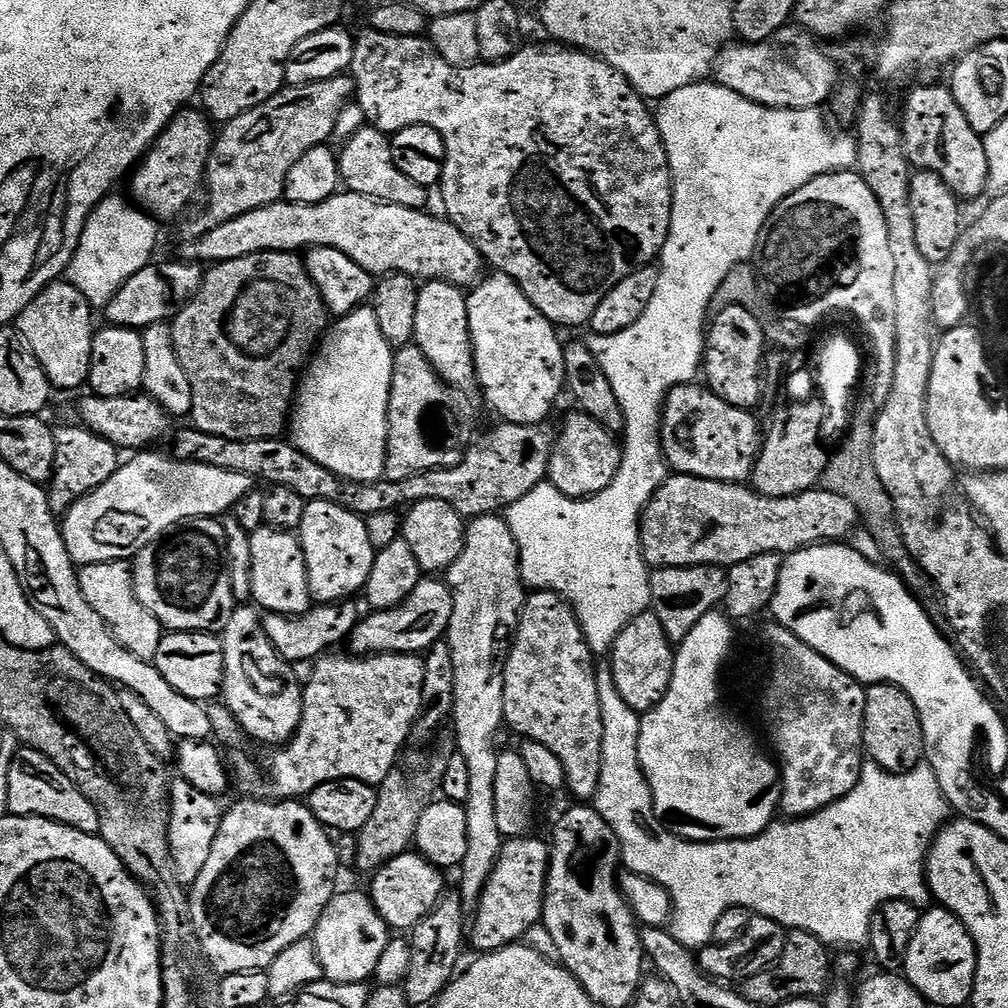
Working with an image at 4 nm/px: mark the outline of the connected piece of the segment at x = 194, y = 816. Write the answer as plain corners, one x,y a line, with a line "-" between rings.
176,778
170,784
170,815
168,818
168,841
172,844
172,866
180,883
191,886
202,874
202,866
210,858
210,846
214,846
214,838
220,829
222,815
221,801
214,796
202,794
202,790
194,790
190,782

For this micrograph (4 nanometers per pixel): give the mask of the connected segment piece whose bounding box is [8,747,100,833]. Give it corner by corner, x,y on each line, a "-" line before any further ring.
21,747
16,753
8,775
8,812
13,816
41,816
47,820
56,820
60,824
69,824
83,832
100,831
100,819
94,806
80,793
78,786
50,762
38,750

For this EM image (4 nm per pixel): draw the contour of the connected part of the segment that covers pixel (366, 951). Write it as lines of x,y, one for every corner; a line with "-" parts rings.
337,891
332,901
326,906
316,924
314,933
316,949
318,950
318,962
322,962
322,970
327,979
335,984
363,984
375,973
378,962
382,958
382,950
386,950
390,939
388,923
378,914
371,899
360,892

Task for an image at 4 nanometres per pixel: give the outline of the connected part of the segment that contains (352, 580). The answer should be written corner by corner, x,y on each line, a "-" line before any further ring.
307,501
298,539
308,571
308,593
316,604
338,604
363,593
377,554
376,548
370,546
364,521
365,517
342,510
342,506
334,506
334,502

